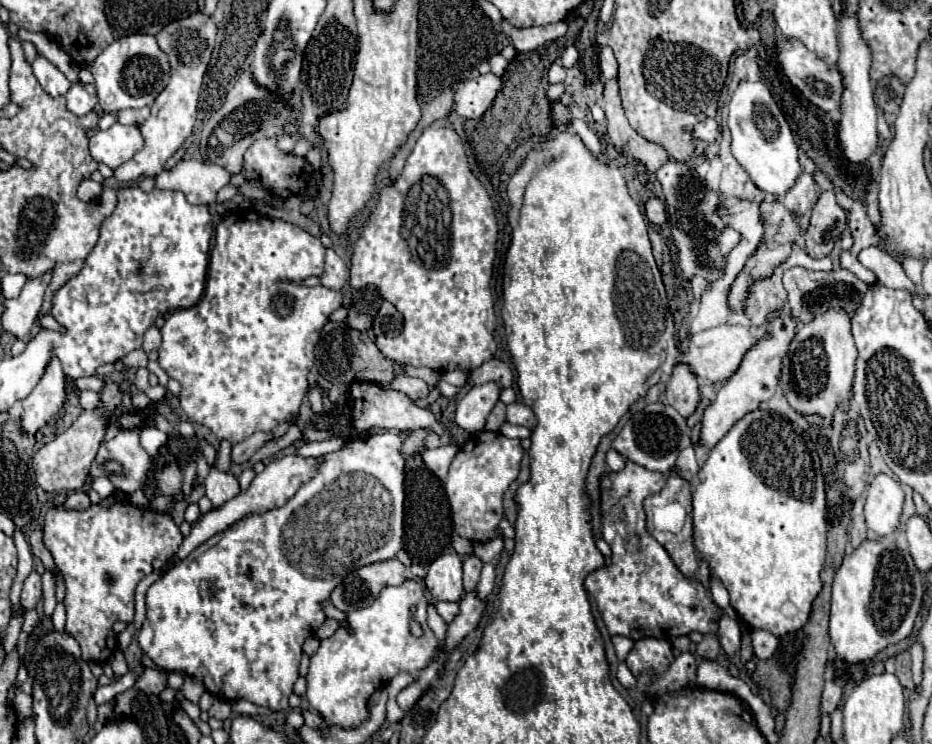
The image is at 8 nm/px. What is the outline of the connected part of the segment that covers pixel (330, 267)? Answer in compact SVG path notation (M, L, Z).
M329 248L325 254L324 273L320 277L304 280L305 286L321 284L328 289L342 289L349 279L349 268L337 253Z

